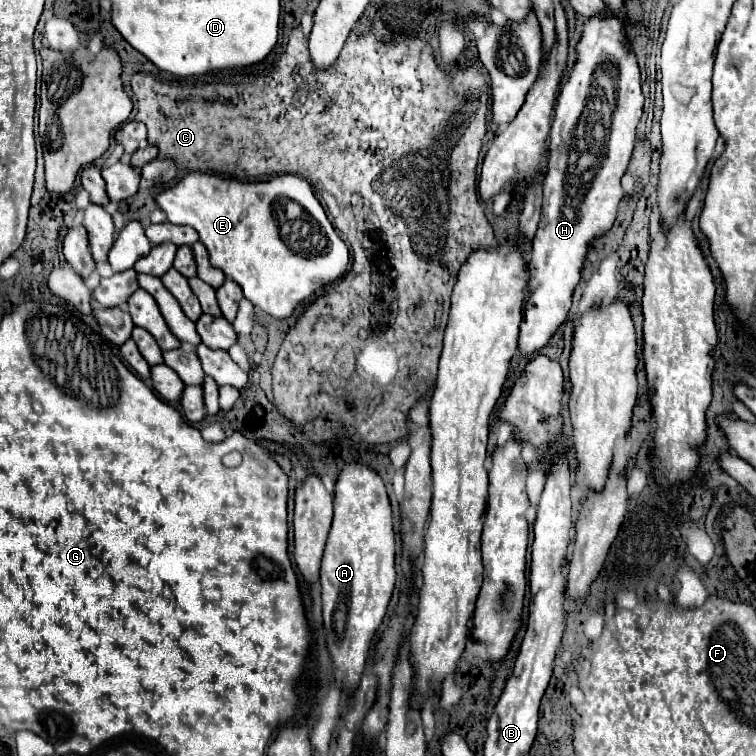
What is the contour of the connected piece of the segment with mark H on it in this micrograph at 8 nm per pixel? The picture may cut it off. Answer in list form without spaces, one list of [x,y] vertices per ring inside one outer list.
[[[616,17],[588,19],[584,23],[584,33],[576,51],[578,61],[570,73],[570,81],[560,91],[556,103],[556,119],[550,131],[550,161],[544,179],[542,217],[532,239],[532,279],[524,299],[524,319],[520,323],[518,349],[524,357],[530,357],[538,349],[542,349],[550,341],[554,331],[564,323],[572,305],[572,291],[580,281],[580,271],[584,267],[588,243],[594,237],[606,233],[616,221],[618,203],[624,197],[620,179],[626,173],[636,143],[636,125],[644,107],[644,95],[640,89],[640,69],[634,53],[630,53],[630,47],[624,39],[624,27]]]

